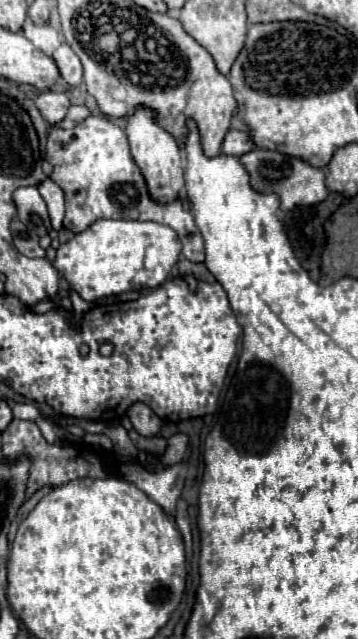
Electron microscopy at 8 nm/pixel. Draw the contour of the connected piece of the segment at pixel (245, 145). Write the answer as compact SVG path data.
M229 131L223 139L223 145L221 145L221 153L225 155L233 155L233 157L241 157L243 153L249 153L253 149L253 141L249 139L247 133L243 131Z

